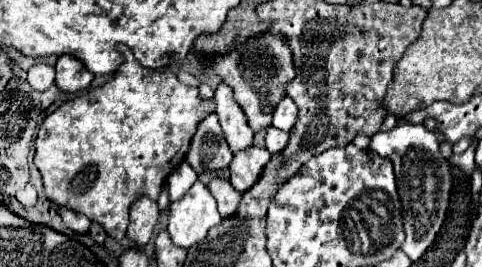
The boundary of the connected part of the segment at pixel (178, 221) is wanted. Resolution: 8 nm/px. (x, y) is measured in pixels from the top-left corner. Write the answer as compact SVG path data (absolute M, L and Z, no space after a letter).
M196 181L182 199L170 203L166 231L174 245L190 249L200 243L212 227L220 225L220 221L216 199L202 181Z

